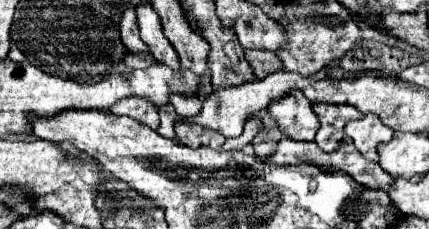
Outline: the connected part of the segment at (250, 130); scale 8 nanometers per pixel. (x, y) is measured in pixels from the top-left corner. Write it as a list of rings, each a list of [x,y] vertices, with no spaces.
[[[259,116],[249,118],[249,120],[245,122],[243,134],[241,134],[239,138],[229,138],[229,140],[225,140],[223,148],[225,148],[225,150],[233,150],[233,148],[241,148],[241,150],[243,150],[243,148],[261,132],[261,128],[263,128],[263,120],[261,120]]]

